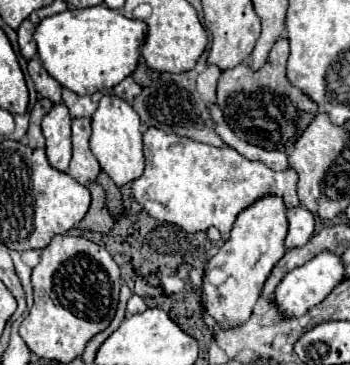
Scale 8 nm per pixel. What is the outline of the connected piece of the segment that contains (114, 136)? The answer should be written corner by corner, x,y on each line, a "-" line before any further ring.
105,93
99,101
97,111
91,117
89,145
91,145
93,155
99,161
101,169
115,181
117,187
131,183
133,179
141,177
141,173
143,173
145,159
143,159
141,137
143,137
141,135
141,121
139,121
139,115
135,113
135,109
127,101
115,97
111,93

